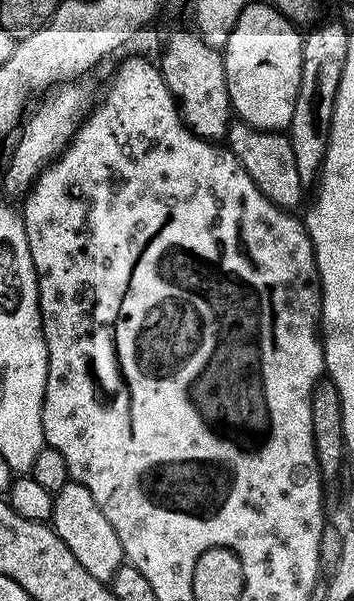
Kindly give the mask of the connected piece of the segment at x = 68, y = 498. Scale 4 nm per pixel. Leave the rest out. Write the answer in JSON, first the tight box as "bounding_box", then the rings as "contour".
{"bounding_box":[51,483,123,582],"contour":[[[70,483],[56,493],[51,524],[57,530],[59,539],[71,547],[71,555],[75,555],[75,559],[79,559],[79,563],[83,563],[83,567],[95,575],[95,579],[112,582],[123,564],[121,544],[87,487]]]}

